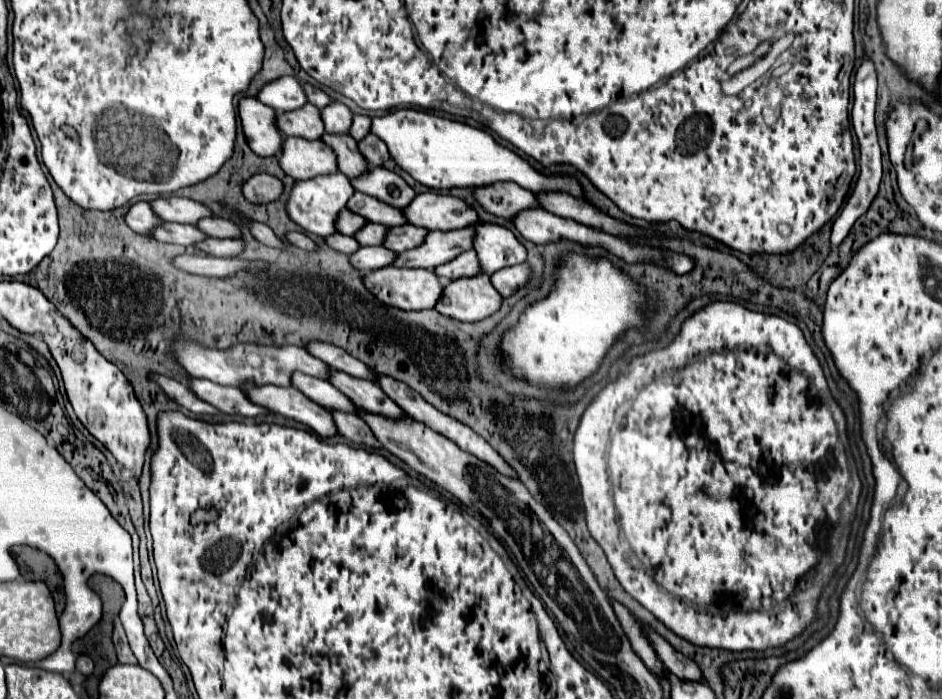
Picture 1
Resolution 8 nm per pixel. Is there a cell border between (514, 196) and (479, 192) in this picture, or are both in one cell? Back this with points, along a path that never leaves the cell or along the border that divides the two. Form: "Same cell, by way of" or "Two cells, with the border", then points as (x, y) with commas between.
Same cell, by way of (486, 192)

